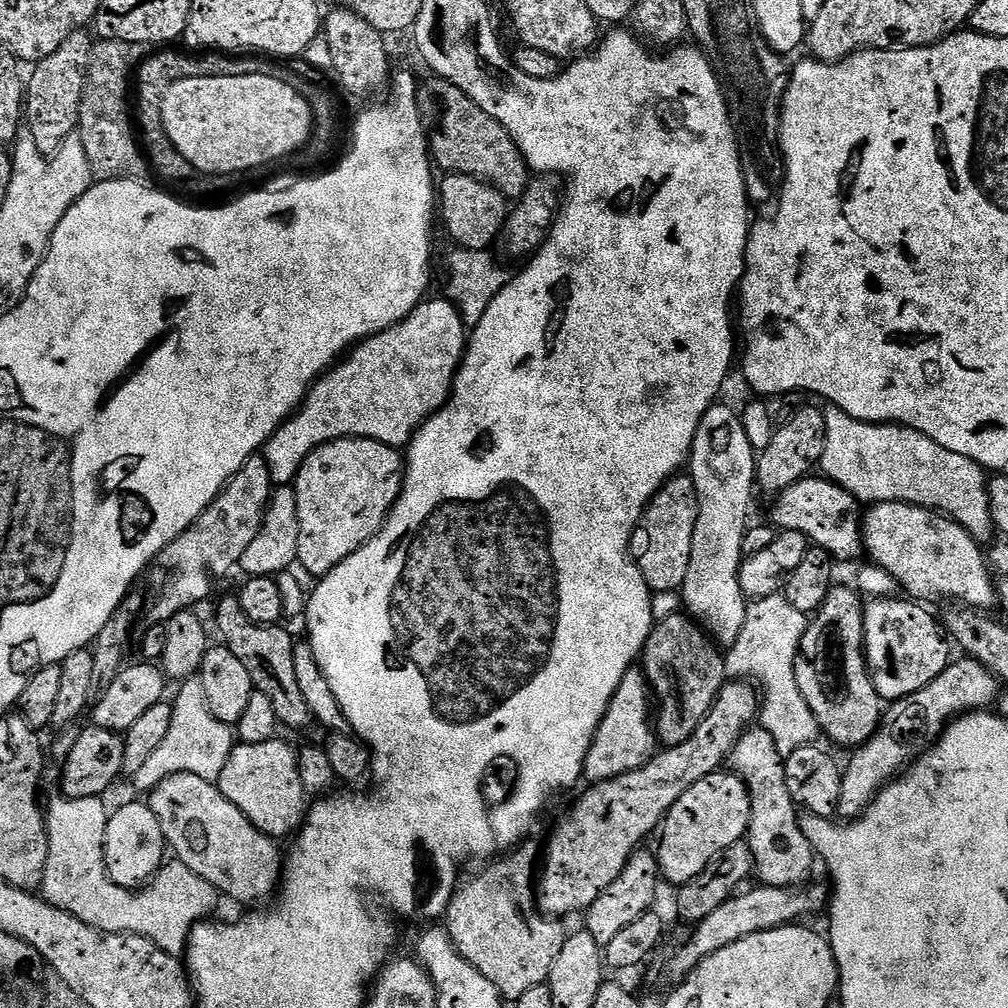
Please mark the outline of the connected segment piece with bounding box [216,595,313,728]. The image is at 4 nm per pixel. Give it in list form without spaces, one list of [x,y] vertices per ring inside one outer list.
[[[235,595],[228,596],[216,608],[216,628],[220,631],[223,647],[229,648],[250,670],[250,678],[255,691],[266,694],[270,702],[274,702],[277,721],[288,728],[304,728],[313,723],[312,711],[306,706],[306,698],[302,698],[302,690],[298,690],[298,674],[294,670],[294,654],[296,644],[284,626],[265,626],[255,624],[242,610],[239,599]]]

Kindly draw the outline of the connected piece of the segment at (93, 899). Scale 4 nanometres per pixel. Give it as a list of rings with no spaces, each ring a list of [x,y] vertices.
[[[58,796],[47,805],[45,824],[48,830],[47,862],[40,887],[41,897],[56,909],[66,910],[80,921],[100,932],[145,936],[171,956],[181,957],[187,951],[189,934],[199,922],[205,921],[218,906],[220,895],[216,887],[199,878],[184,863],[170,860],[162,864],[156,875],[139,890],[118,887],[105,870],[104,844],[109,813],[101,797],[70,799]]]

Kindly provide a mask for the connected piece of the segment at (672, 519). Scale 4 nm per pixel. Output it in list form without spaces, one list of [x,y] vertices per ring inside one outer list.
[[[677,474],[664,483],[656,497],[648,503],[630,545],[631,559],[639,566],[642,578],[653,593],[679,593],[683,589],[686,570],[690,570],[690,550],[697,522],[698,498],[692,477],[688,474]]]

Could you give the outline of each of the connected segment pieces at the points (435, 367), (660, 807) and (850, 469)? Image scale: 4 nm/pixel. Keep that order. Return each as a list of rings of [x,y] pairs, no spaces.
[[[425,299],[393,328],[361,340],[308,389],[304,403],[262,449],[273,485],[291,485],[304,459],[332,440],[353,436],[403,449],[424,421],[444,406],[464,358],[466,327],[451,301],[432,299]]]
[[[731,681],[725,683],[716,696],[711,710],[707,712],[695,732],[684,743],[659,751],[638,770],[628,771],[618,778],[593,783],[555,826],[542,856],[542,865],[536,884],[537,907],[550,918],[565,918],[574,912],[587,911],[597,898],[614,882],[626,866],[626,862],[637,851],[636,846],[650,833],[659,829],[663,819],[691,786],[711,773],[719,771],[731,757],[731,752],[744,731],[757,719],[760,700],[757,691],[749,683]]]
[[[827,405],[823,413],[824,444],[819,469],[855,497],[857,503],[871,506],[900,501],[920,505],[950,516],[981,544],[994,538],[996,527],[989,508],[988,474],[980,464],[939,447],[916,428],[864,423],[832,405]]]

